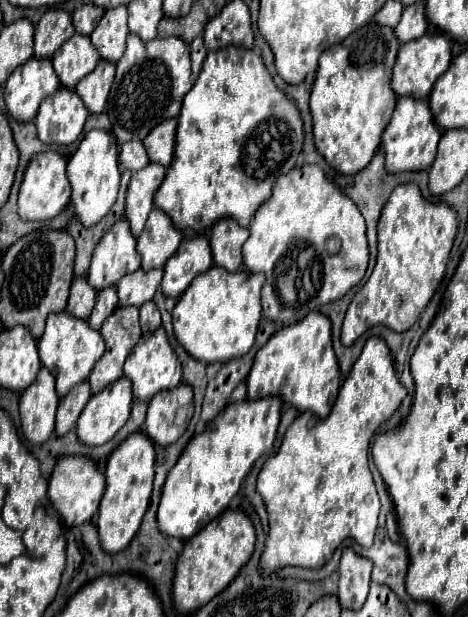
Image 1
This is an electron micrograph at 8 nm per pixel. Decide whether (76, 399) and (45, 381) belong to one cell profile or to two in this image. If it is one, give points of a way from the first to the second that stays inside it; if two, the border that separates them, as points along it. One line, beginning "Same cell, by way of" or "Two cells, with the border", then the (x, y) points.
Two cells, with the border (55, 434), (56, 415), (57, 410), (60, 406), (61, 398)

